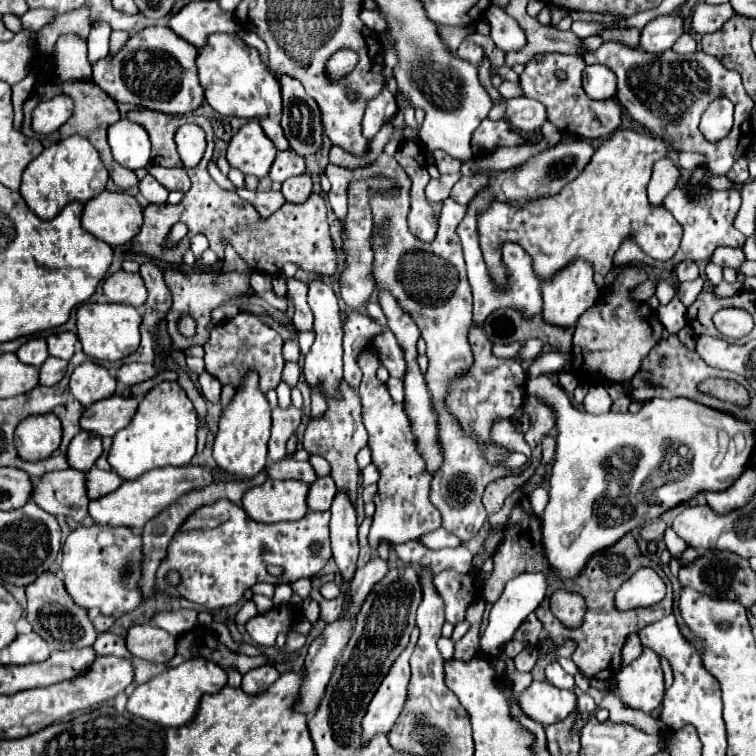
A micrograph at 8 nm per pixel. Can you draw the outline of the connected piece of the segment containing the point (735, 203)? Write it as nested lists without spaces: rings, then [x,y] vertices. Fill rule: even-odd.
[[[680,186],[674,188],[666,198],[664,206],[672,212],[672,216],[680,222],[684,228],[684,236],[680,242],[678,252],[674,258],[662,266],[654,266],[658,270],[674,270],[682,260],[692,260],[692,262],[708,262],[712,252],[718,246],[730,246],[730,248],[742,248],[746,242],[746,236],[738,232],[732,224],[738,208],[740,208],[740,194],[726,190],[726,192],[716,192],[716,190],[698,190],[694,198],[690,198]]]

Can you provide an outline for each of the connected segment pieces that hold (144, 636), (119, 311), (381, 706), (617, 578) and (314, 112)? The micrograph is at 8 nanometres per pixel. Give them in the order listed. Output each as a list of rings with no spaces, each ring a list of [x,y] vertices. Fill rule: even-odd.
[[[150,624],[132,626],[128,630],[126,646],[132,656],[154,664],[166,664],[176,654],[176,638]]]
[[[82,304],[76,312],[76,328],[78,338],[82,342],[84,352],[94,360],[122,360],[136,352],[140,346],[140,322],[142,316],[134,306],[128,304]]]
[[[414,628],[410,636],[410,644],[404,648],[404,652],[398,656],[398,660],[392,664],[390,672],[382,680],[378,692],[374,694],[368,712],[364,716],[362,728],[364,728],[364,740],[368,742],[376,732],[388,732],[396,718],[402,712],[402,706],[406,702],[406,688],[410,682],[410,654],[418,640],[418,628]]]
[[[632,534],[624,536],[622,540],[618,540],[614,546],[594,554],[588,562],[588,566],[582,570],[582,574],[574,580],[556,580],[550,582],[552,586],[548,588],[548,596],[554,592],[554,590],[568,590],[568,592],[574,592],[574,594],[580,594],[584,600],[586,600],[586,616],[582,620],[582,624],[572,630],[572,628],[564,628],[564,624],[552,616],[550,608],[548,608],[548,600],[544,600],[538,610],[536,610],[536,616],[538,620],[544,624],[544,630],[548,632],[548,636],[552,638],[554,644],[562,646],[566,640],[574,640],[576,642],[576,650],[572,654],[572,660],[574,664],[580,668],[580,672],[586,676],[586,678],[598,678],[598,680],[610,680],[614,678],[618,672],[620,672],[620,664],[622,664],[622,646],[626,642],[626,638],[638,630],[642,630],[646,624],[652,624],[668,614],[672,614],[672,584],[670,580],[666,578],[666,574],[662,572],[662,568],[652,562],[648,556],[644,556],[638,548],[638,542]],[[642,566],[648,566],[648,568],[654,568],[668,584],[668,596],[656,604],[656,606],[650,606],[650,608],[632,608],[632,610],[616,610],[614,606],[614,594],[618,592],[618,588],[622,586],[622,582],[626,582],[636,570],[640,570]]]
[[[278,76],[282,84],[284,112],[282,112],[282,128],[290,142],[290,148],[308,156],[320,150],[324,140],[322,116],[320,108],[312,96],[306,94],[302,84],[290,76]]]

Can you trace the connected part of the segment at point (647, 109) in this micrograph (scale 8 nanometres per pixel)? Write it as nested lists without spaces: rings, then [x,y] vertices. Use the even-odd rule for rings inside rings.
[[[610,40],[602,42],[598,50],[586,52],[584,60],[586,64],[598,62],[610,66],[610,70],[618,78],[618,102],[646,130],[672,142],[678,152],[702,152],[708,156],[706,164],[694,172],[692,186],[698,188],[700,182],[706,180],[706,176],[726,174],[732,164],[748,150],[752,142],[750,114],[754,110],[754,102],[750,100],[750,96],[746,96],[738,72],[724,68],[714,56],[704,54],[702,50],[696,50],[692,54],[676,54],[674,50],[666,50],[664,54],[648,54],[640,48],[630,48],[626,44]],[[720,96],[726,96],[736,106],[734,126],[728,138],[722,138],[720,142],[708,142],[700,134],[698,122],[704,108]]]

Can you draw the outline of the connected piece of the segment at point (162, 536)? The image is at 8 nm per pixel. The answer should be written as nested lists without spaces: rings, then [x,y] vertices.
[[[262,470],[256,478],[252,478],[252,480],[236,480],[236,482],[226,482],[226,484],[208,484],[208,486],[204,486],[204,488],[196,488],[196,490],[190,490],[188,494],[184,494],[184,496],[180,496],[174,504],[170,504],[166,510],[162,510],[158,516],[154,516],[152,520],[148,520],[146,522],[146,526],[144,526],[144,532],[142,532],[142,552],[146,552],[146,560],[142,562],[142,584],[138,584],[140,588],[142,588],[142,596],[146,596],[146,600],[154,594],[154,574],[156,574],[156,568],[158,568],[158,564],[162,562],[162,556],[166,556],[166,548],[168,548],[168,544],[170,544],[170,540],[172,540],[172,536],[174,536],[174,532],[180,528],[180,524],[194,512],[194,508],[200,508],[200,504],[210,504],[210,502],[214,502],[216,498],[218,498],[218,494],[222,494],[222,498],[226,498],[226,500],[232,500],[232,502],[236,502],[236,504],[240,504],[242,502],[242,496],[244,496],[244,492],[246,490],[250,490],[252,486],[256,486],[256,484],[262,484],[264,480],[266,480],[268,476],[266,476],[266,470]]]

